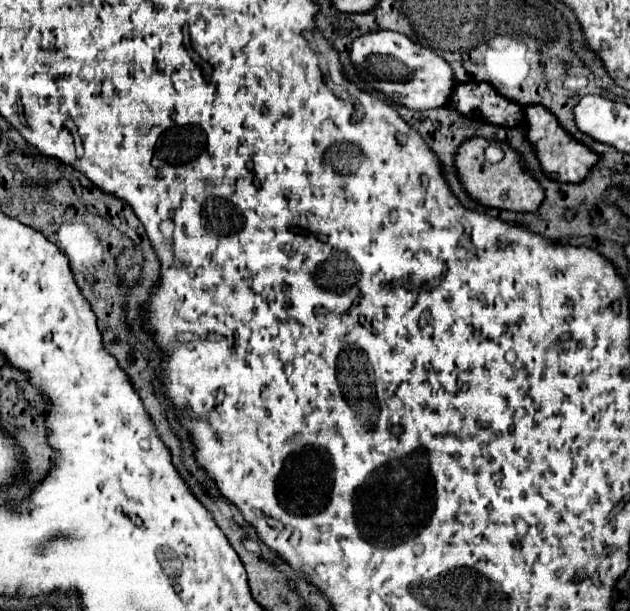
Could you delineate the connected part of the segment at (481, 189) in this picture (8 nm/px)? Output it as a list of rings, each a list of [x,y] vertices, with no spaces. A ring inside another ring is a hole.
[[[470,138],[470,140],[464,140],[454,154],[454,168],[466,192],[482,206],[512,210],[512,212],[534,212],[544,200],[544,192],[538,186],[538,182],[534,182],[534,178],[524,172],[522,164],[518,166],[518,154],[510,146],[504,146],[504,172],[502,172],[502,162],[496,162],[496,164],[486,162],[484,158],[486,146],[488,146],[486,138]],[[502,192],[506,194],[504,200],[502,200]]]

